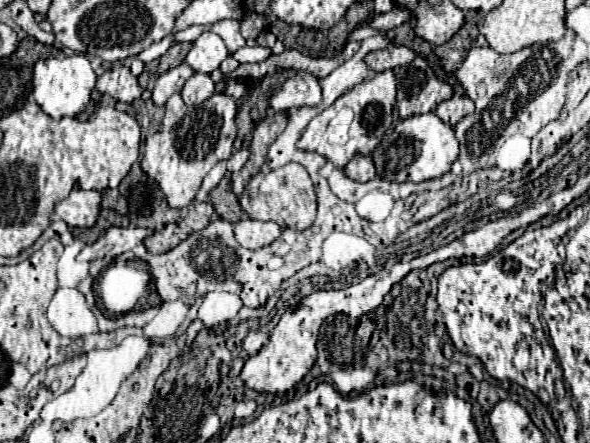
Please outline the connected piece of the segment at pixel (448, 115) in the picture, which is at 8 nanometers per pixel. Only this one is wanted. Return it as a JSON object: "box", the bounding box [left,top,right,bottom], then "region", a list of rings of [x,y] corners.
{"box":[435,95,475,127],"region":[[[455,95],[455,97],[447,99],[447,101],[441,101],[437,105],[437,109],[435,109],[435,115],[441,121],[449,123],[451,127],[455,127],[457,121],[463,119],[465,115],[469,115],[473,109],[475,109],[475,105],[473,105],[473,101],[469,97],[457,97]]]}

